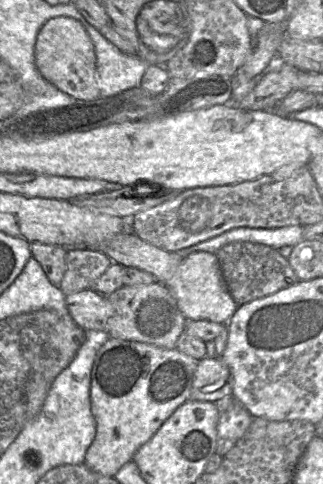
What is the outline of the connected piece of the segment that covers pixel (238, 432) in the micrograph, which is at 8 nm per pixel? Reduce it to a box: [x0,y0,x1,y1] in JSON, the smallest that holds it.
[215,395,252,456]

